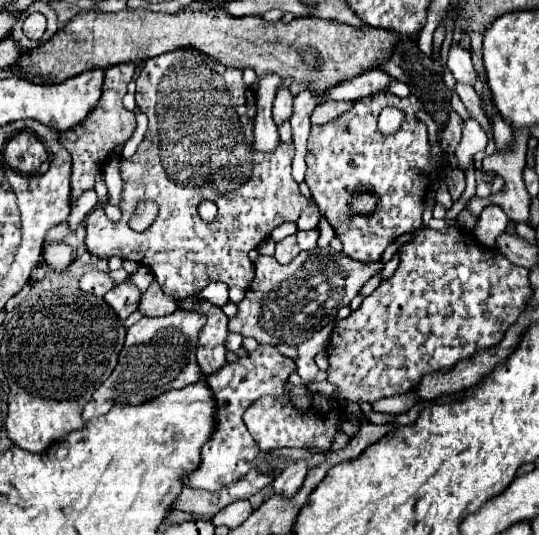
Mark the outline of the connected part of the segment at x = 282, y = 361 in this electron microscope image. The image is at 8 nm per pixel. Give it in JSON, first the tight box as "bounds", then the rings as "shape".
{"bounds":[185,344,295,490],"shape":[[[259,344],[257,350],[253,350],[247,358],[239,358],[233,364],[225,364],[223,370],[215,372],[211,380],[205,380],[211,390],[215,390],[215,400],[219,402],[219,430],[215,432],[215,438],[203,446],[203,462],[199,470],[191,478],[187,478],[185,484],[203,488],[203,490],[219,490],[221,486],[227,486],[247,474],[251,468],[251,462],[259,454],[259,448],[255,446],[255,440],[247,432],[247,426],[243,422],[243,412],[261,396],[273,394],[273,396],[285,396],[283,384],[287,382],[289,372],[295,370],[295,362],[283,354],[277,352],[275,346]]]}

